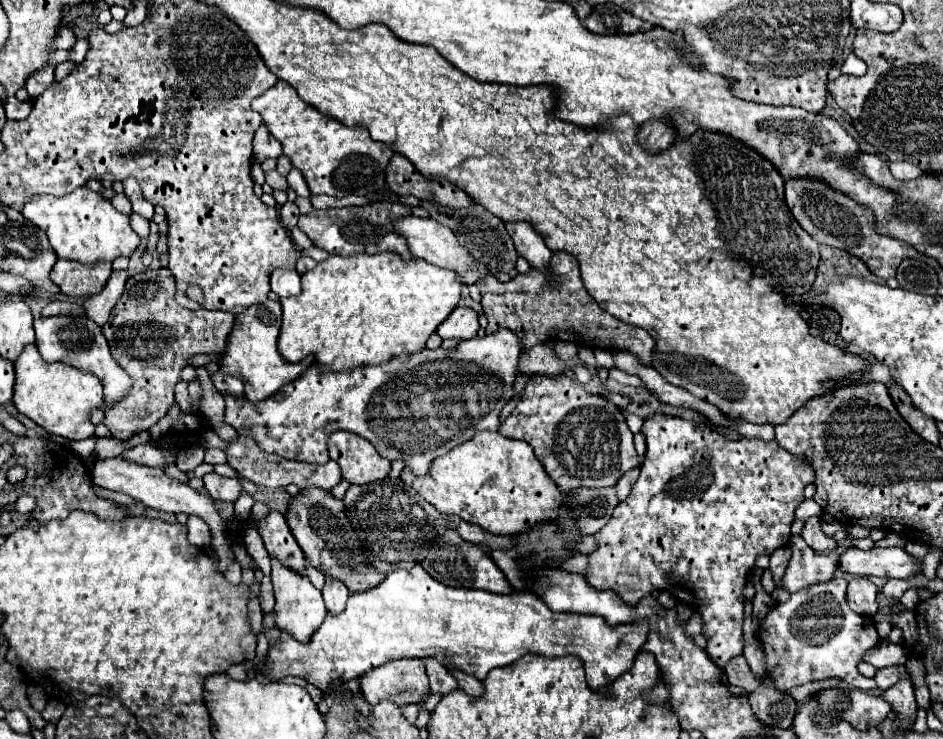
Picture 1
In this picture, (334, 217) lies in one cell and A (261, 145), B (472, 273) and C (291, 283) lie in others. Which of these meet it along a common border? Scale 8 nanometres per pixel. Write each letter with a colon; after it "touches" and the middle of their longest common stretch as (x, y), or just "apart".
A: apart
B: touches (402, 234)
C: apart

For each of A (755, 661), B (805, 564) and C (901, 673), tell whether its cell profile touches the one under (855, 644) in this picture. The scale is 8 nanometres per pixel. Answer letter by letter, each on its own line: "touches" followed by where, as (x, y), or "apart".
A: touches (764, 655)
B: touches (811, 585)
C: touches (876, 683)

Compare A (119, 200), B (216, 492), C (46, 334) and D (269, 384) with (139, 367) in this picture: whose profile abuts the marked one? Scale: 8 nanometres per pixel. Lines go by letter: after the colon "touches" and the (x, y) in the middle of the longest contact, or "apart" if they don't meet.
A: apart
B: apart
C: touches (120, 367)
D: touches (229, 333)

